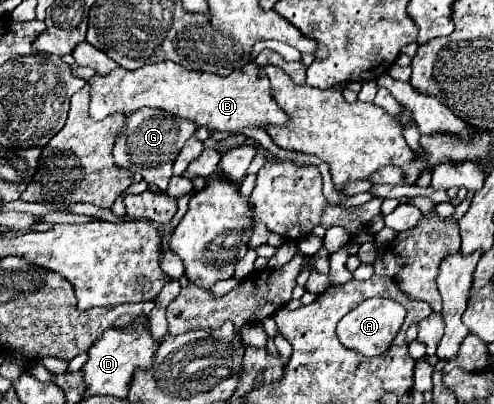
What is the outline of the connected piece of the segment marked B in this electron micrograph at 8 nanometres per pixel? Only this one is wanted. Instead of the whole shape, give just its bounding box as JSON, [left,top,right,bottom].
[90,61,290,133]

